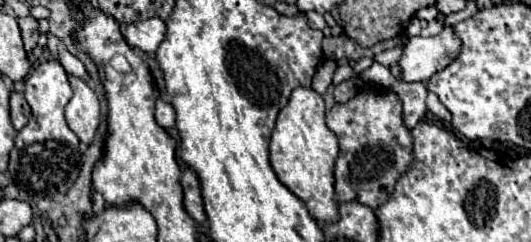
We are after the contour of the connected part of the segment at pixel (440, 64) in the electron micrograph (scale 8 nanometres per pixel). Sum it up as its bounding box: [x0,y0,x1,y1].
[399,26,461,82]

